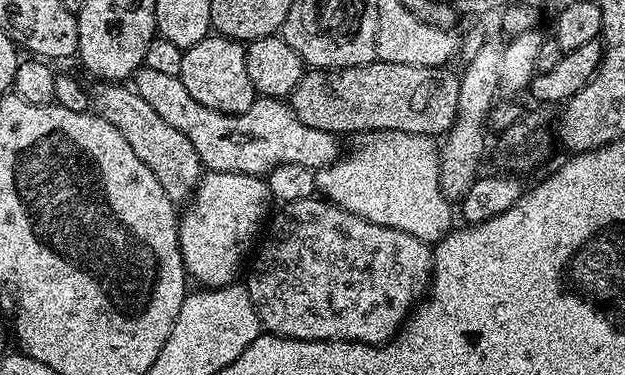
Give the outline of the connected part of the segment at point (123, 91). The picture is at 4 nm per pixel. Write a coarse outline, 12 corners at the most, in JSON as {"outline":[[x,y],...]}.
{"outline":[[103,80],[91,109],[122,132],[173,204],[202,177],[194,144],[131,85]]}

